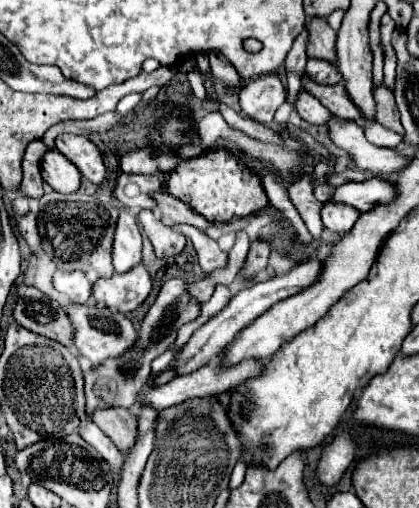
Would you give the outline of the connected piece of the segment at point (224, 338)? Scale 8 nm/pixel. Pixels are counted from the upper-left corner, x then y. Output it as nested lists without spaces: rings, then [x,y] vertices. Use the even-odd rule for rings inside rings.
[[[311,259],[309,263],[303,263],[303,265],[297,265],[293,267],[289,273],[285,275],[277,275],[277,277],[271,277],[269,281],[265,283],[255,283],[243,291],[239,291],[237,295],[231,297],[231,301],[227,303],[227,307],[217,313],[211,321],[207,321],[203,327],[199,327],[193,337],[187,341],[187,345],[181,349],[181,355],[177,359],[177,373],[183,375],[183,373],[191,373],[193,369],[199,369],[201,365],[207,365],[211,361],[215,361],[215,355],[219,351],[223,351],[231,341],[233,337],[245,329],[253,319],[257,319],[261,313],[265,313],[269,307],[273,307],[277,301],[285,299],[285,297],[291,297],[293,293],[301,291],[305,285],[311,285],[313,279],[317,279],[317,273],[321,269],[321,259]]]

